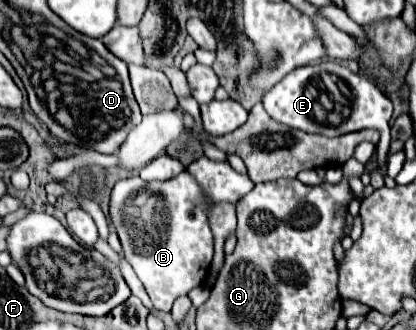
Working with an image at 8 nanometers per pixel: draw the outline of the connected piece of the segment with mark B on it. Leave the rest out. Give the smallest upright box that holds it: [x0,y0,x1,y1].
[108,171,214,311]

